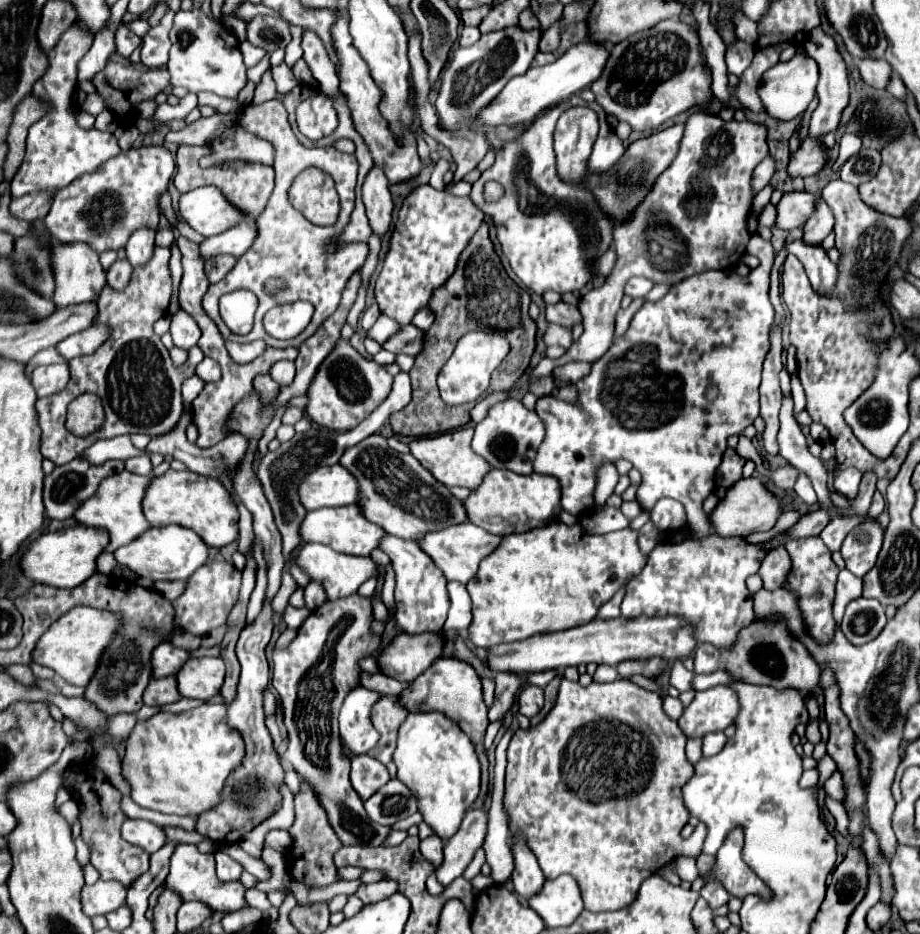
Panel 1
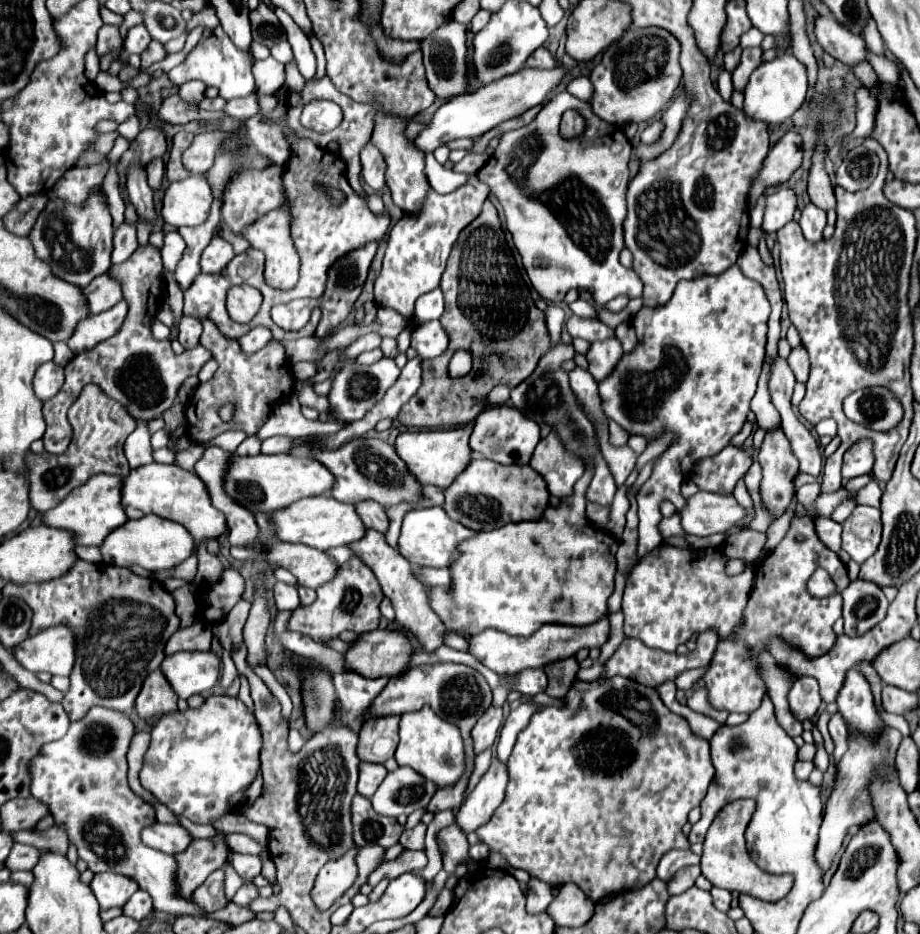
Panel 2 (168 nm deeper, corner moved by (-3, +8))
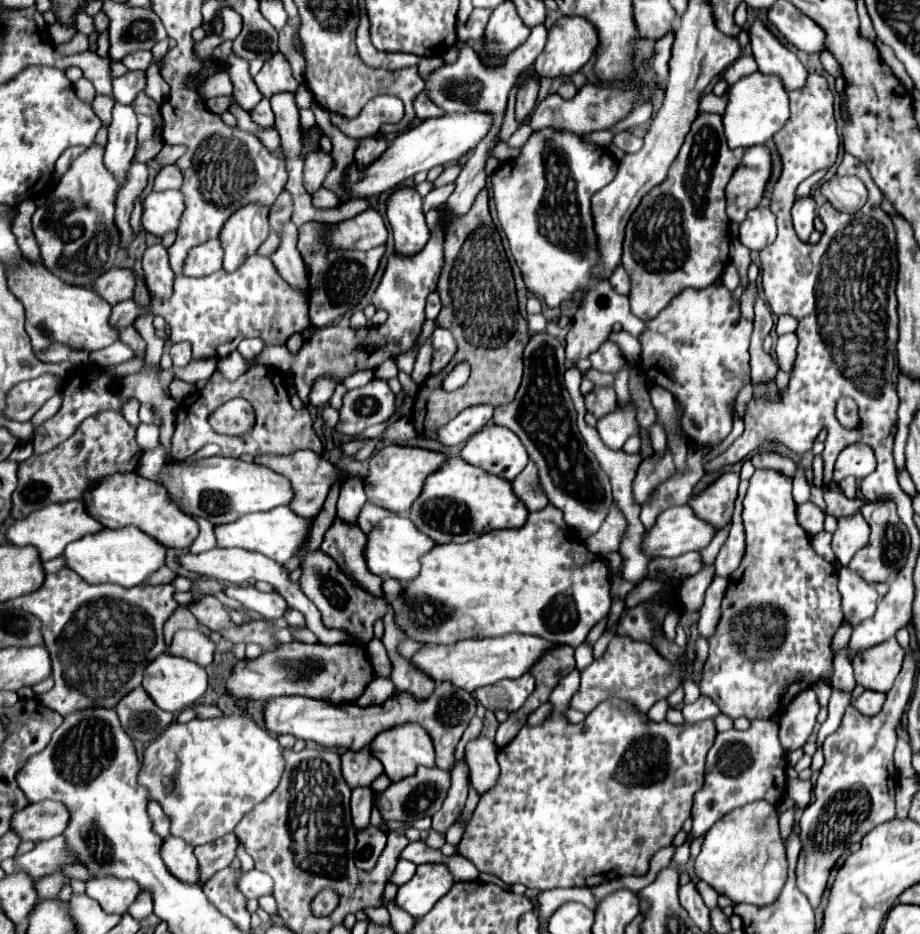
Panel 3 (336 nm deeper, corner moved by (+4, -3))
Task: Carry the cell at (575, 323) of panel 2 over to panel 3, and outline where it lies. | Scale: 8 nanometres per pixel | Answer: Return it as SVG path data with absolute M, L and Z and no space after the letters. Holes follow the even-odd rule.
M606 340L606 342L600 346L600 350L592 352L590 362L592 362L592 368L594 368L594 370L614 374L614 372L618 372L618 370L622 368L624 358L622 358L620 348L618 348L614 342Z

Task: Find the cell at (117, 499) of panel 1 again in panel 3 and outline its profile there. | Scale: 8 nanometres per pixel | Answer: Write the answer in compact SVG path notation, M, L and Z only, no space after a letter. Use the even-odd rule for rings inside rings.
M68 500L68 502L60 502L60 504L48 504L48 506L32 512L30 516L26 516L22 520L16 520L12 524L12 528L6 532L6 536L16 546L30 546L32 544L34 548L38 548L40 558L46 562L46 560L62 556L64 548L70 542L80 540L80 536L100 532L102 528L104 526L88 514L84 500Z

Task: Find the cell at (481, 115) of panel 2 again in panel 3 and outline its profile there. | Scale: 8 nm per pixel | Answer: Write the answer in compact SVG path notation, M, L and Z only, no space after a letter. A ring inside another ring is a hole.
M466 112L466 114L444 114L440 118L430 118L410 128L392 140L388 150L364 170L358 170L356 164L350 166L350 174L346 180L346 188L356 196L374 196L380 192L388 192L412 178L422 170L432 170L440 164L452 164L460 160L464 154L472 152L476 144L492 130L492 114L490 112Z

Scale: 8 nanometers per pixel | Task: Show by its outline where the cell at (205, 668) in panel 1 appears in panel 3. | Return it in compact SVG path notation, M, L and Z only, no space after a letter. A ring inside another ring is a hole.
M160 654L152 664L148 664L148 668L144 672L142 686L162 710L180 712L184 708L190 708L198 698L204 696L206 686L208 686L208 674L196 662L176 658L176 656L170 656L170 654Z

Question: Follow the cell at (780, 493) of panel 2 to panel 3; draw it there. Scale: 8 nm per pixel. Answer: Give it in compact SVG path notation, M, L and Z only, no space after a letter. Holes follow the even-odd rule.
M756 468L744 498L742 518L746 528L746 554L740 568L730 576L730 584L722 602L722 618L718 630L708 640L710 656L704 664L700 692L712 698L712 702L728 718L736 720L740 716L746 716L748 720L754 720L780 714L788 706L788 700L792 700L792 696L830 676L830 640L832 634L840 628L842 610L840 594L836 588L836 568L822 556L816 556L810 546L810 536L796 522L792 480L788 476L776 470ZM748 642L762 642L764 658L748 658Z

